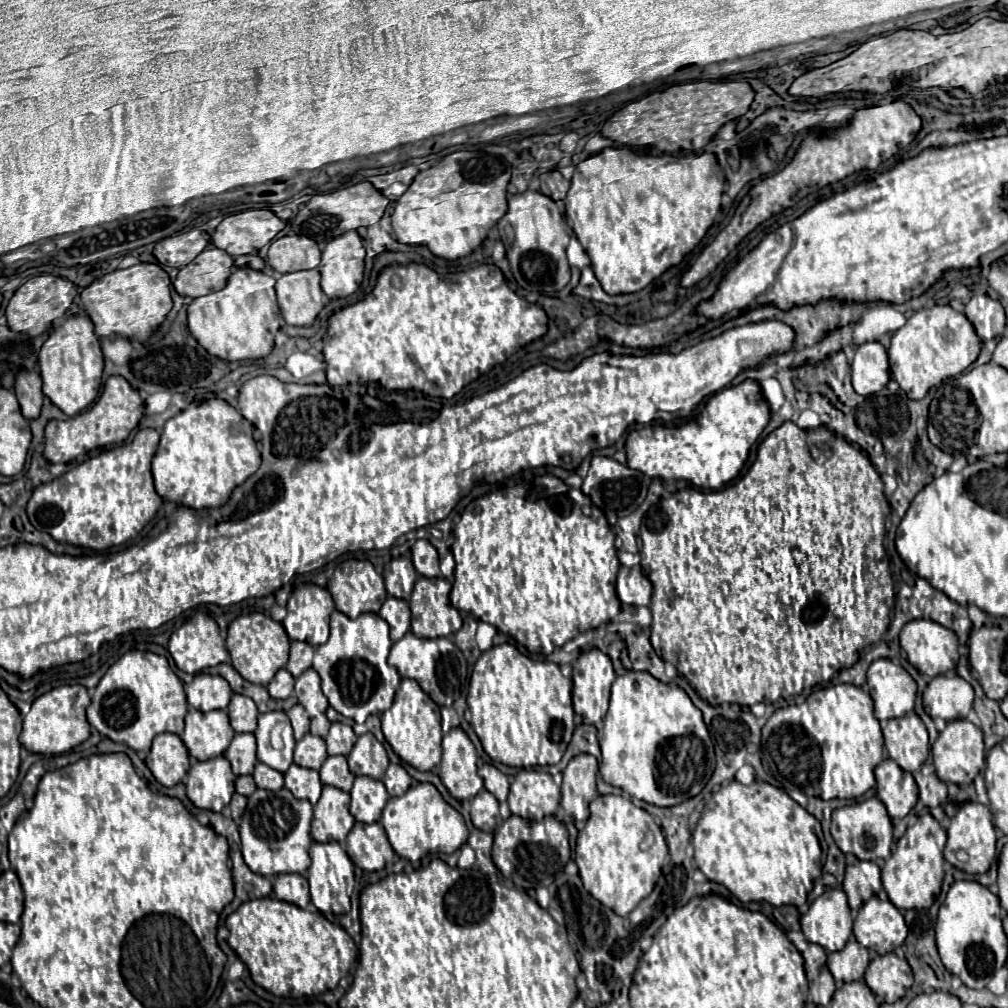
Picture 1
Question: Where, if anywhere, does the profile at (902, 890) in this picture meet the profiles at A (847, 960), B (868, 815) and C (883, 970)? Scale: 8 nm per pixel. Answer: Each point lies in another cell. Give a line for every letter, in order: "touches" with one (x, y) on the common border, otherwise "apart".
A: apart
B: touches (891, 851)
C: apart

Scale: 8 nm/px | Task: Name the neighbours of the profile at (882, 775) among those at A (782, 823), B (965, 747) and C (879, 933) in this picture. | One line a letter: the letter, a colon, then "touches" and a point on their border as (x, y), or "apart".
A: apart
B: apart
C: apart

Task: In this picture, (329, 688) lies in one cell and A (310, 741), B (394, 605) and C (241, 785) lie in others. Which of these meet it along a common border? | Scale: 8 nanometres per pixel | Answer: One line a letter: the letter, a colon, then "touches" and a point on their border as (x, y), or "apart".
A: apart
B: touches (387, 625)
C: apart

